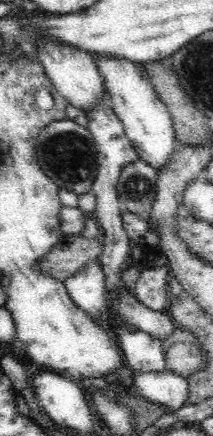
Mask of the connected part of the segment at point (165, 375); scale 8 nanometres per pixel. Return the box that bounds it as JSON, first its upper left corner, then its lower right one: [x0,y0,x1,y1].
[132,370,189,411]

